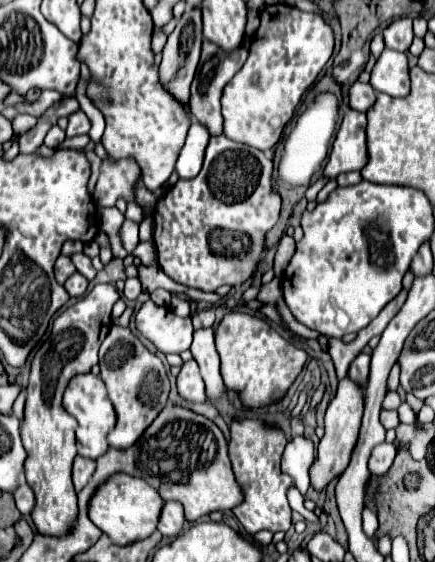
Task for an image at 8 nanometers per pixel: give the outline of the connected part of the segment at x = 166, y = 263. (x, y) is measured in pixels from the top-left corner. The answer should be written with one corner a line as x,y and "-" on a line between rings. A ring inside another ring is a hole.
211,136
201,172
191,178
179,178
177,184
157,200
153,210
153,240
161,270
179,284
213,292
219,286
241,286
253,274
253,268
263,252
265,234
279,220
281,198
271,184
273,160
261,150
229,140
227,136

